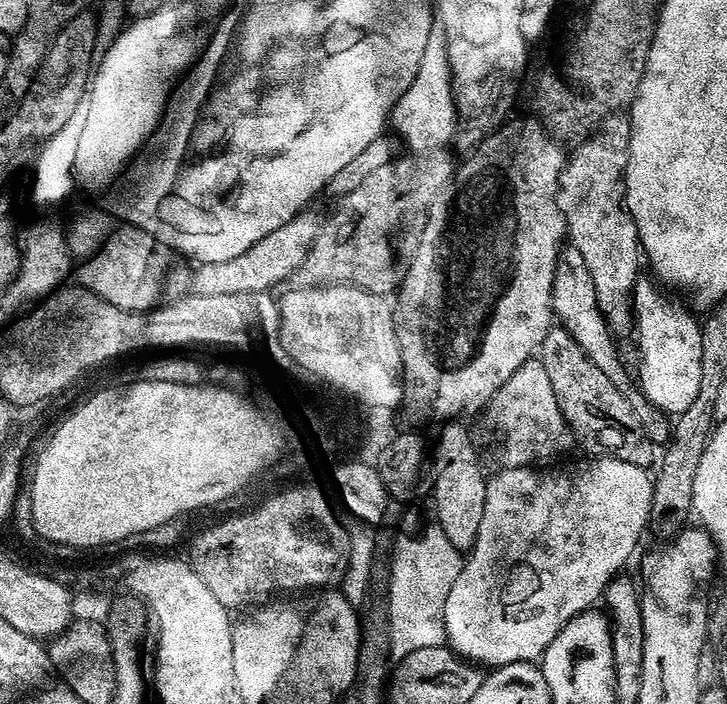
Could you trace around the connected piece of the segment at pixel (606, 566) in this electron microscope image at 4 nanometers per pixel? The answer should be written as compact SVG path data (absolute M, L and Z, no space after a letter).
M596 454L593 460L584 460L581 464L570 465L569 468L548 467L552 466L501 467L500 473L489 479L486 507L482 510L482 522L478 525L478 538L470 549L470 555L465 559L458 578L454 578L454 586L450 586L450 594L446 594L443 617L447 647L463 660L470 660L477 666L499 666L523 660L539 661L546 646L550 646L550 642L558 638L558 630L562 630L562 626L566 626L570 618L591 609L595 605L592 603L603 597L605 586L623 569L620 567L631 558L632 551L635 550L636 543L644 532L644 527L650 524L653 477L637 464L619 460L616 456Z

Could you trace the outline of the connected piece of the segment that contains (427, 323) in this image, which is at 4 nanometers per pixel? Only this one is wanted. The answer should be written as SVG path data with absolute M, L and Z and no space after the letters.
M509 119L501 124L495 132L481 139L478 147L471 153L473 156L464 165L461 163L455 169L455 176L428 211L428 220L425 222L425 230L422 231L418 250L415 251L413 260L409 262L398 291L395 293L396 333L404 362L404 395L407 403L412 403L420 412L429 412L432 416L448 416L444 418L464 418L460 416L468 416L471 412L483 413L494 398L494 394L502 390L505 382L527 360L533 359L539 353L541 342L554 326L552 283L556 260L560 256L562 241L566 236L564 215L556 199L560 193L560 174L566 163L566 152L539 119L531 119Z

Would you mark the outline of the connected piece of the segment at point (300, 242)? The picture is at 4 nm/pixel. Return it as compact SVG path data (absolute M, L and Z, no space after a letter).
M312 210L298 213L294 218L290 218L290 222L286 222L286 226L278 226L278 230L266 234L266 238L262 238L261 241L254 242L254 246L250 246L250 250L238 254L238 258L230 258L230 262L199 265L190 276L191 291L195 295L201 296L202 294L250 294L275 289L275 284L282 283L287 276L288 279L295 277L298 266L302 266L306 254L310 254L310 250L318 238L321 223L321 217L316 217Z

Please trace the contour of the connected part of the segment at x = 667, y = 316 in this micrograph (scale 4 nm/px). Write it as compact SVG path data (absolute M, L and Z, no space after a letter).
M641 278L636 281L636 285L632 288L632 315L634 317L634 341L640 347L640 380L638 376L638 388L644 396L653 404L656 408L661 408L664 412L672 412L671 414L679 414L686 410L686 406L690 406L690 402L694 402L694 397L698 394L700 389L700 383L702 382L702 338L700 337L700 325L701 321L699 319L695 320L686 309L680 304L671 304L670 301L664 297L664 292L660 288L661 285L657 283L655 279Z

